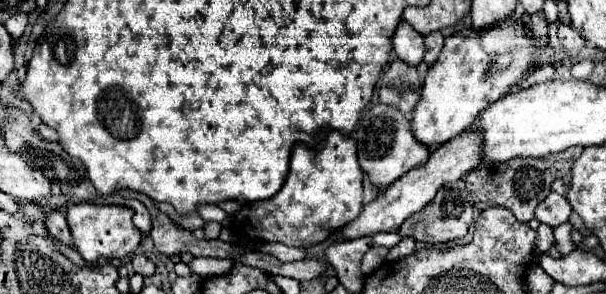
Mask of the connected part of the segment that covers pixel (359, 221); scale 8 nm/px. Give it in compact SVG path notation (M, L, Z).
M476 130L462 132L460 136L452 138L450 142L442 144L440 148L436 148L430 154L426 164L412 168L408 174L404 174L396 182L392 182L384 190L384 194L380 192L372 202L368 202L354 222L340 228L340 234L346 240L354 240L354 238L362 238L362 236L374 236L376 232L396 232L408 216L418 212L424 204L432 202L432 198L436 196L440 186L444 186L446 182L460 180L466 172L478 168L478 164L480 164L480 132L476 132Z

